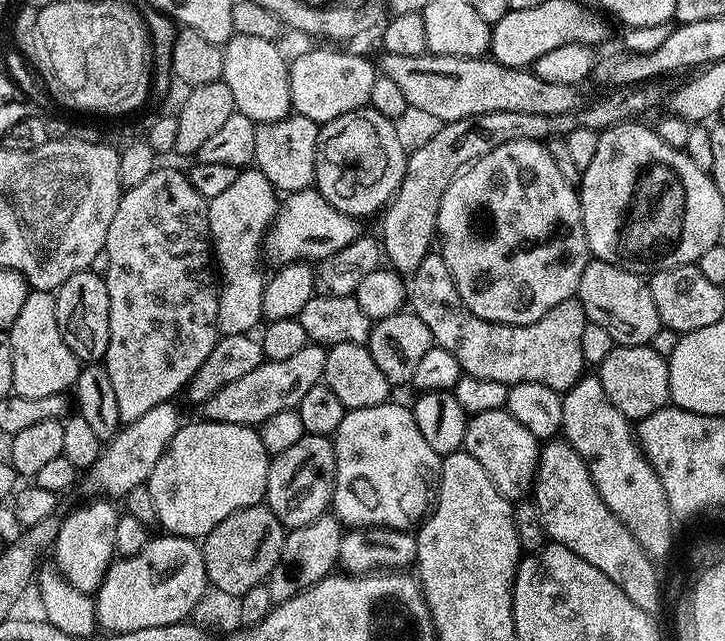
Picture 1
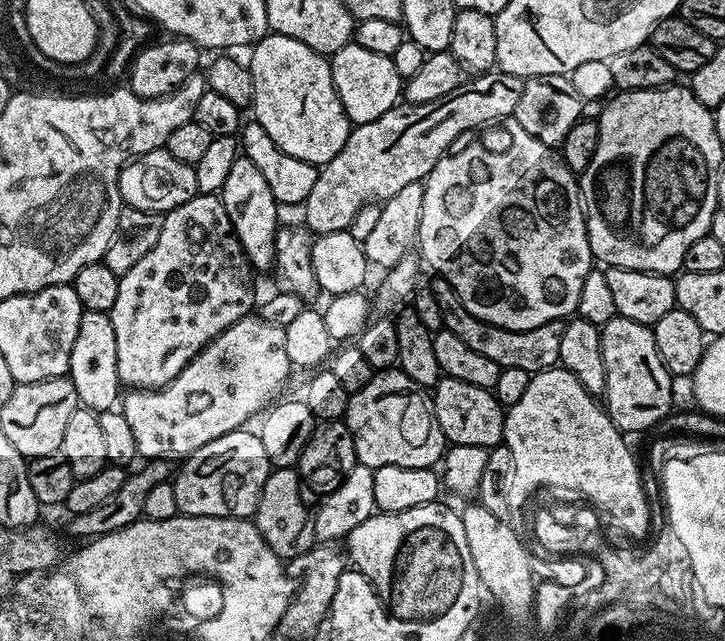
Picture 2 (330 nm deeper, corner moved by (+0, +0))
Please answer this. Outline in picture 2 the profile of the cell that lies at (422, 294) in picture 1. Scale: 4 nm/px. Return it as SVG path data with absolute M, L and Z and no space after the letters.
M439 278L433 279L430 287L434 298L438 298L438 306L442 310L444 328L450 334L455 334L462 342L466 342L477 354L483 354L485 358L491 358L498 362L500 369L526 370L533 374L555 368L559 365L559 348L562 346L562 330L564 320L545 322L543 326L534 326L534 330L506 330L502 326L494 326L490 322L482 322L462 306L458 294L450 286L450 282Z

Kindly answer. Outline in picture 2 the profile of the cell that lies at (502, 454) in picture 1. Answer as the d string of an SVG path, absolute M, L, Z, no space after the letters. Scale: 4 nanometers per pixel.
M441 375L430 395L434 418L438 418L438 426L442 426L442 434L449 445L482 446L491 450L503 444L506 408L498 402L495 391L482 386L470 386L470 382Z

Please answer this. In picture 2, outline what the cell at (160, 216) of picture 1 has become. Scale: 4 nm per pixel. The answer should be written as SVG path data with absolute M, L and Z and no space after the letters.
M197 194L194 198L190 198L190 202L182 202L182 206L163 213L163 218L161 233L157 242L134 266L131 266L130 270L126 270L120 277L118 298L114 298L114 306L110 313L114 326L114 342L118 342L118 378L121 385L128 390L133 388L164 388L219 332L225 332L231 324L249 315L258 304L256 284L252 281L254 269L248 263L248 255L242 250L242 242L238 242L238 234L230 222L230 214L226 214L226 206L221 202L219 195Z

